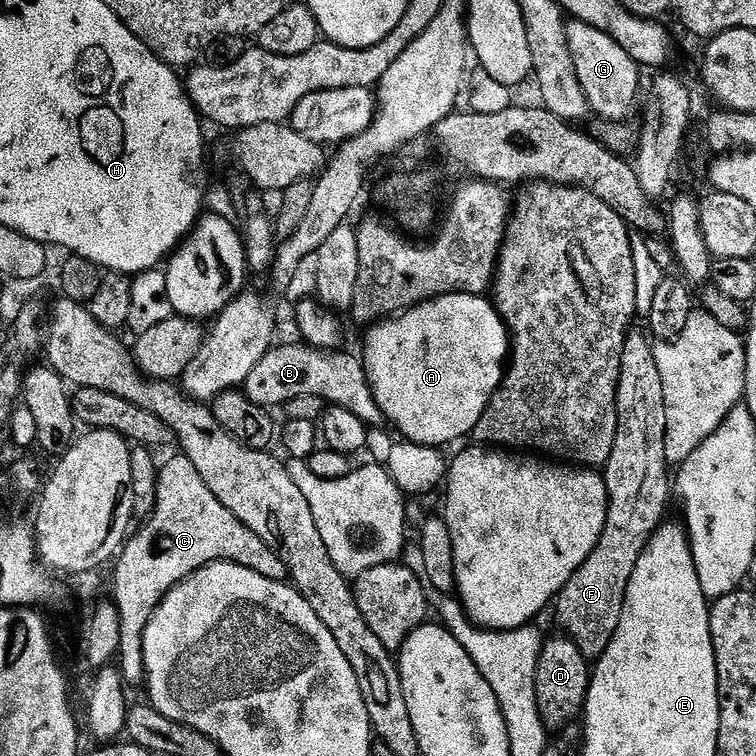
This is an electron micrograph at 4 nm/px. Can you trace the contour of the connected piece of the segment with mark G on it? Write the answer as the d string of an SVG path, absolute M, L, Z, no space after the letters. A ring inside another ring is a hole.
M572 20L568 26L570 54L574 58L574 70L578 74L578 82L582 82L582 90L588 99L588 107L593 113L601 116L604 122L624 122L636 108L636 99L640 96L640 75L642 69L635 64L610 38L608 32L598 30L581 20Z

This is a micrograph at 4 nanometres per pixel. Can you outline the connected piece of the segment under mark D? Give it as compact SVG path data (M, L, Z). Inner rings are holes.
M557 634L540 649L536 667L536 701L544 727L549 730L564 728L571 720L579 721L584 711L584 699L588 697L588 683L592 680L590 660L578 650L569 636Z

